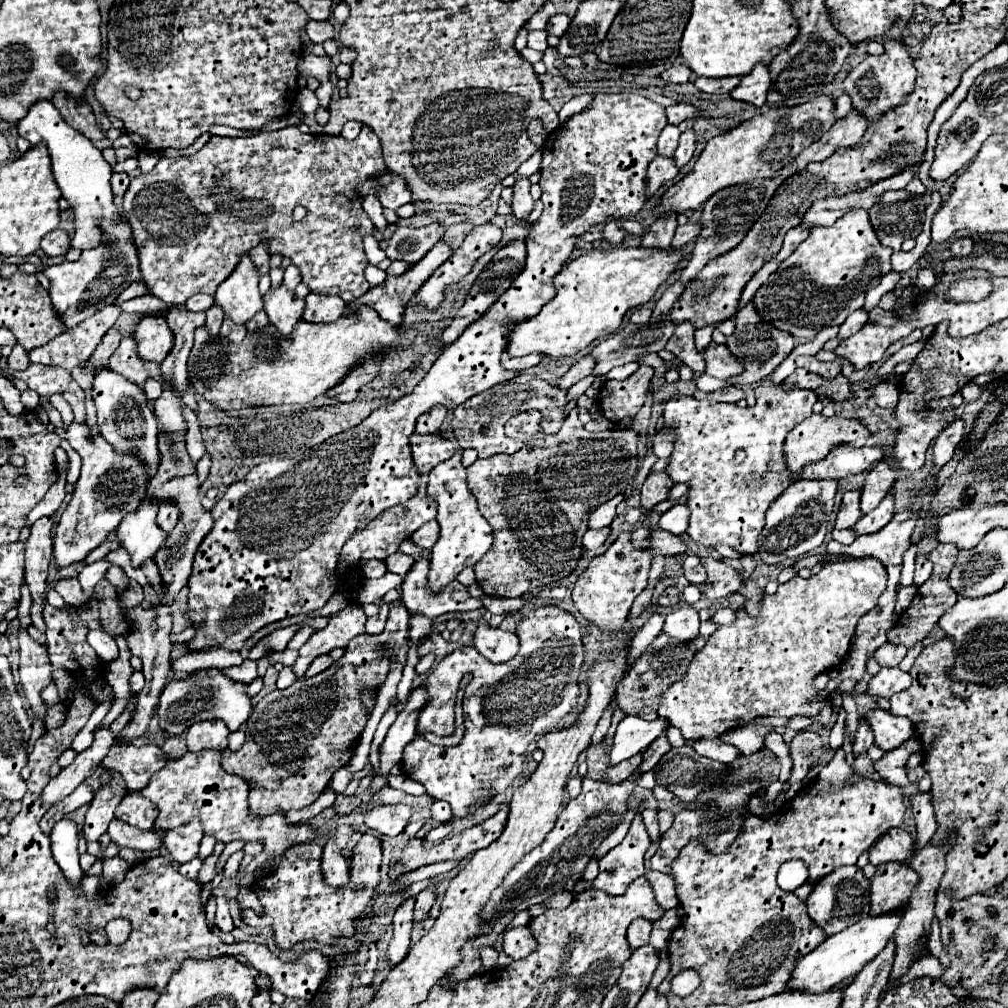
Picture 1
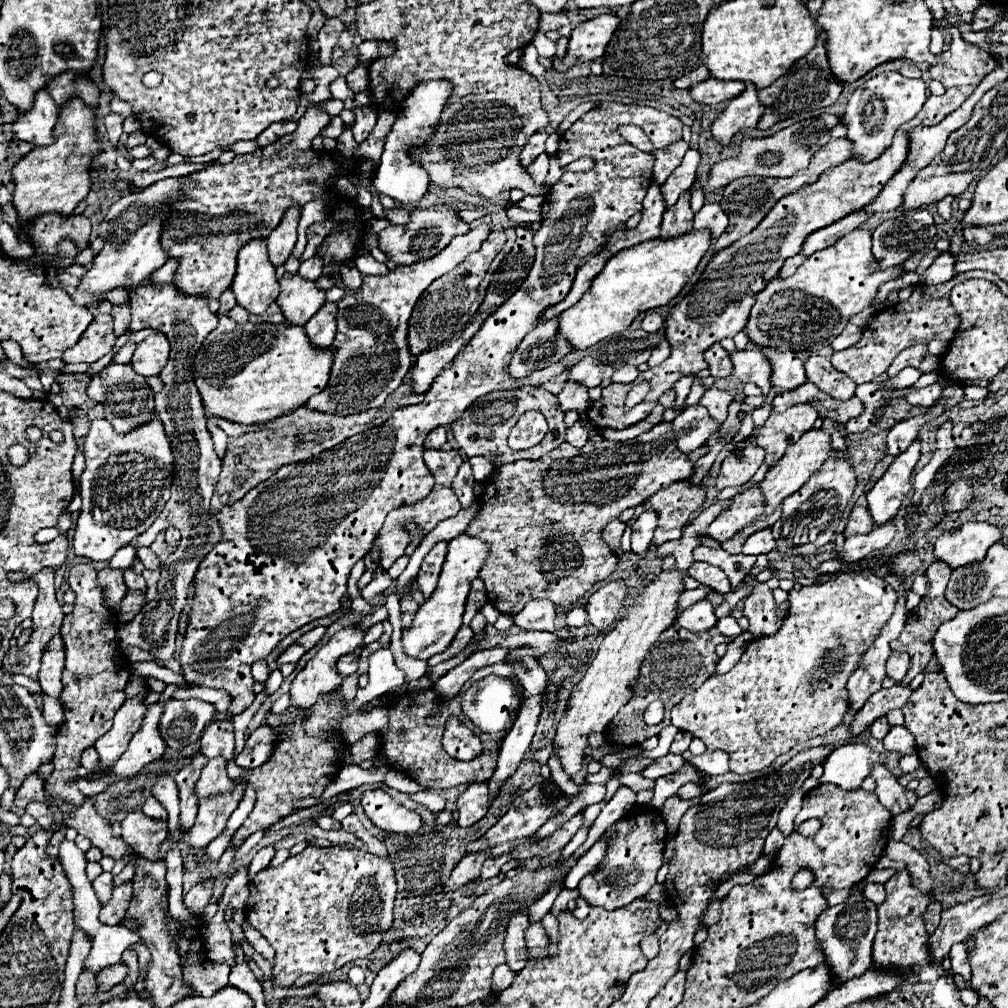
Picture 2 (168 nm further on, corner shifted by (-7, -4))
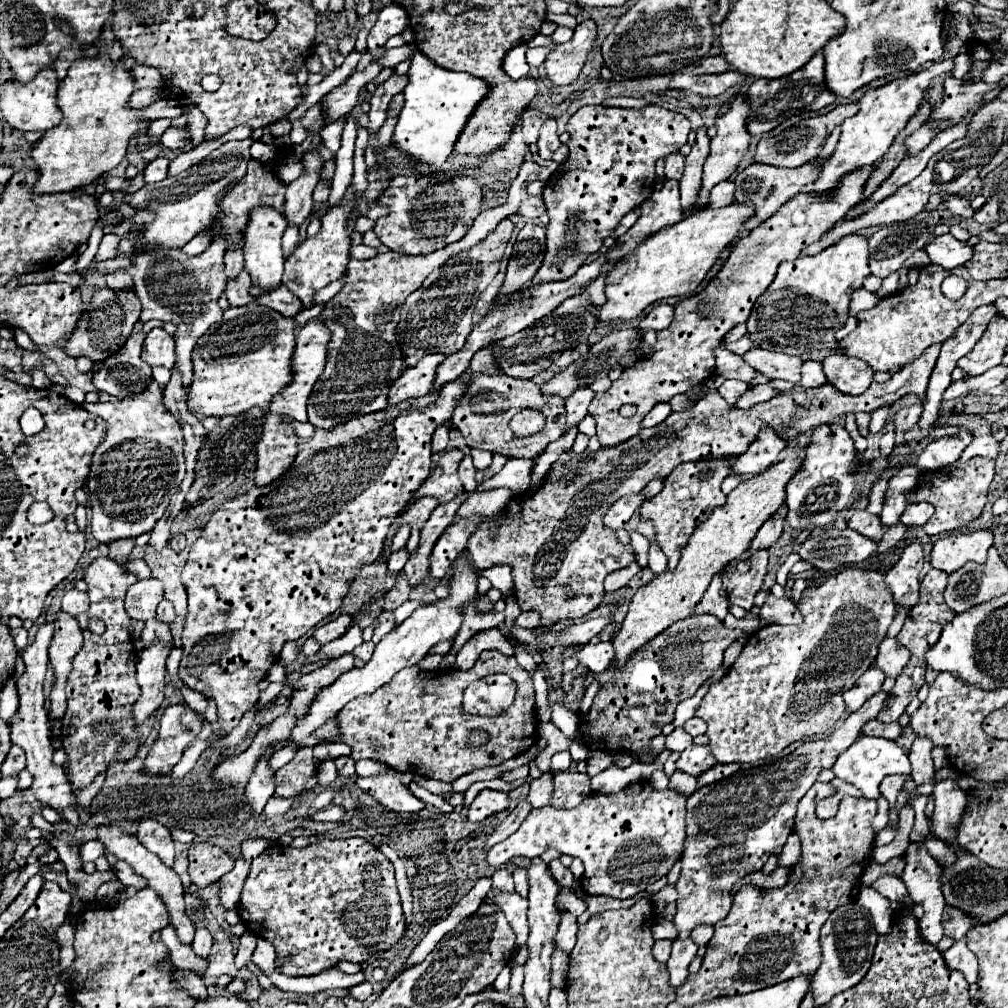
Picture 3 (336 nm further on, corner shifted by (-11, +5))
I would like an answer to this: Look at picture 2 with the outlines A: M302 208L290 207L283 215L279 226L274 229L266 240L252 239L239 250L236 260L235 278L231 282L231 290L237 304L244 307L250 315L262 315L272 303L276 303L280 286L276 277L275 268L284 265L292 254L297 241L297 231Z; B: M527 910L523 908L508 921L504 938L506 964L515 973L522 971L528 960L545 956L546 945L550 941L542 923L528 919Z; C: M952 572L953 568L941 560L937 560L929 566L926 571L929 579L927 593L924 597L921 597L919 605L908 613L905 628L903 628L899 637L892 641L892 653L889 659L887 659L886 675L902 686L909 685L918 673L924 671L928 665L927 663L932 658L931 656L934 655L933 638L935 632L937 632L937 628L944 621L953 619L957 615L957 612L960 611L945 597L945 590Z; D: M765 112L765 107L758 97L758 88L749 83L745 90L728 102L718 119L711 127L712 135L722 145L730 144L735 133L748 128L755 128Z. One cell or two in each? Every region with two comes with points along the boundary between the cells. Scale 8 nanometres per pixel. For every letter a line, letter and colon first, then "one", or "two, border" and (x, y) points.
A: two, border (265, 240), (268, 260), (274, 268)
B: two, border (530, 921), (524, 932), (529, 959)
C: two, border (892, 651), (902, 650), (909, 656), (909, 665), (906, 673), (898, 682)
D: one

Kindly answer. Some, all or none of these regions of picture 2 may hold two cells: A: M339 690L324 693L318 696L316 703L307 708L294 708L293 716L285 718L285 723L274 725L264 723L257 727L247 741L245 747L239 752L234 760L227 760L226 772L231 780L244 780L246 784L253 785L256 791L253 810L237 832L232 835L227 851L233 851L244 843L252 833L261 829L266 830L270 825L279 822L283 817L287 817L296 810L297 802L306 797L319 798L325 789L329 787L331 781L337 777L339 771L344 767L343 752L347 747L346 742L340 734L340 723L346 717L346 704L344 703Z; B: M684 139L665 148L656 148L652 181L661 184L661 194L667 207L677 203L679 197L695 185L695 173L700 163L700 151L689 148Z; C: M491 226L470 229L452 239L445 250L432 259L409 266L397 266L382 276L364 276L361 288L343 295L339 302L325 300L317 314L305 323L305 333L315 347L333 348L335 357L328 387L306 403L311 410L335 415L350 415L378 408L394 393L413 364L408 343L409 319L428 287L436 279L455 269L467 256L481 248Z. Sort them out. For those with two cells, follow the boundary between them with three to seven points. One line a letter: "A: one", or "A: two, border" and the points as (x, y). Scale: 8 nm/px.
A: two, border (270, 725), (269, 728), (275, 738), (272, 751), (263, 762), (249, 768), (233, 760)
B: two, border (690, 148), (677, 166), (662, 184)
C: two, border (337, 302), (335, 315), (336, 331), (330, 347)

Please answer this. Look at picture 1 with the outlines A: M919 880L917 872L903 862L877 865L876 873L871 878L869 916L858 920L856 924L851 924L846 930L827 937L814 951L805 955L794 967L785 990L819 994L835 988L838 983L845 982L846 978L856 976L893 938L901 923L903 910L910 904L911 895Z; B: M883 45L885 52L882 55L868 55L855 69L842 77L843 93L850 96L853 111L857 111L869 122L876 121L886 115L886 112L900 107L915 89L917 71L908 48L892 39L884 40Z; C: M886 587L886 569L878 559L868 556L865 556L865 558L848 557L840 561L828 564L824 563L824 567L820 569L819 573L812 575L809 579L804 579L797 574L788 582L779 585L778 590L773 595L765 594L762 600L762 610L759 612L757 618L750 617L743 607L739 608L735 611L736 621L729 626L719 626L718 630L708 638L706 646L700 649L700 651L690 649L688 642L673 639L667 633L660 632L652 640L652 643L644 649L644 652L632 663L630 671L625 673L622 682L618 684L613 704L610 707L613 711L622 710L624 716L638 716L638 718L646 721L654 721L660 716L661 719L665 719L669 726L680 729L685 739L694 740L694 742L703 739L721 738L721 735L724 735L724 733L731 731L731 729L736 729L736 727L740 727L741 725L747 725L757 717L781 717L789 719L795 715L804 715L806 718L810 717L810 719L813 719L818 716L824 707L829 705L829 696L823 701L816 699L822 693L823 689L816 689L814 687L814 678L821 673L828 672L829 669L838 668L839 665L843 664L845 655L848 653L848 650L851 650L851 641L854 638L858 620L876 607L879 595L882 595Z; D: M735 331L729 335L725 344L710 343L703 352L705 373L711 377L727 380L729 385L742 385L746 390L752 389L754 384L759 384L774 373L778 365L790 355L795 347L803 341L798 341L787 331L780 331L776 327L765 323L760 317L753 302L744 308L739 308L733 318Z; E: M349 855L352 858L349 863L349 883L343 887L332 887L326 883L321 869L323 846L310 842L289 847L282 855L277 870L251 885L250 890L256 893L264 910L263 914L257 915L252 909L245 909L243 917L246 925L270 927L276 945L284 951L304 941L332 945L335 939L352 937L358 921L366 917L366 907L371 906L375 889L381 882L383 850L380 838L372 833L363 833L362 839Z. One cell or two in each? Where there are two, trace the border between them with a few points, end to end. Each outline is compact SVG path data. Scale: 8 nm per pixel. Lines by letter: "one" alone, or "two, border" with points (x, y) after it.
A: two, border (902, 911), (888, 911), (885, 914), (869, 916)
B: one
C: two, border (697, 651), (690, 660), (685, 675), (674, 682), (661, 695), (656, 711), (659, 715)
D: two, border (725, 344), (742, 362), (742, 372), (726, 379)
E: one

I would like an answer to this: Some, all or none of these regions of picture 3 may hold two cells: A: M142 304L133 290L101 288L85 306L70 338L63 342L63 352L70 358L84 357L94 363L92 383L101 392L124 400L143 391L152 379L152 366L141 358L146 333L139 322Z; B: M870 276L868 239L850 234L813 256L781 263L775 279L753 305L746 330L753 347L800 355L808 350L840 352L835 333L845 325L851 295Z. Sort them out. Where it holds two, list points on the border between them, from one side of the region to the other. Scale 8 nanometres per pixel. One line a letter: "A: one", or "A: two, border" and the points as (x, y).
A: two, border (137, 320), (120, 348), (94, 363)
B: one

